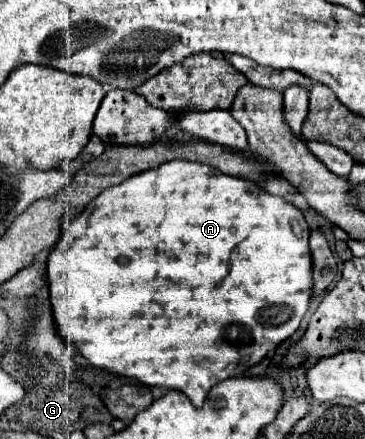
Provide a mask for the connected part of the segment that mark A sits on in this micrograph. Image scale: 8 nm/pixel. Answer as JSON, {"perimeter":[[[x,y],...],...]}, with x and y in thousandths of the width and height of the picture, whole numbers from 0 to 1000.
{"perimeter":[[[452,369],[419,387],[397,387],[364,405],[282,433],[266,456],[244,460],[233,487],[216,487],[173,524],[167,547],[151,556],[129,588],[129,633],[140,670],[142,718],[164,765],[195,779],[211,802],[244,825],[244,834],[375,866],[397,879],[447,879],[501,893],[529,925],[551,929],[578,879],[616,861],[660,856],[688,834],[715,825],[742,797],[786,774],[814,747],[852,688],[852,569],[847,569],[847,515],[803,465],[764,446],[726,442],[699,415],[644,405],[584,387],[545,369]]]}

